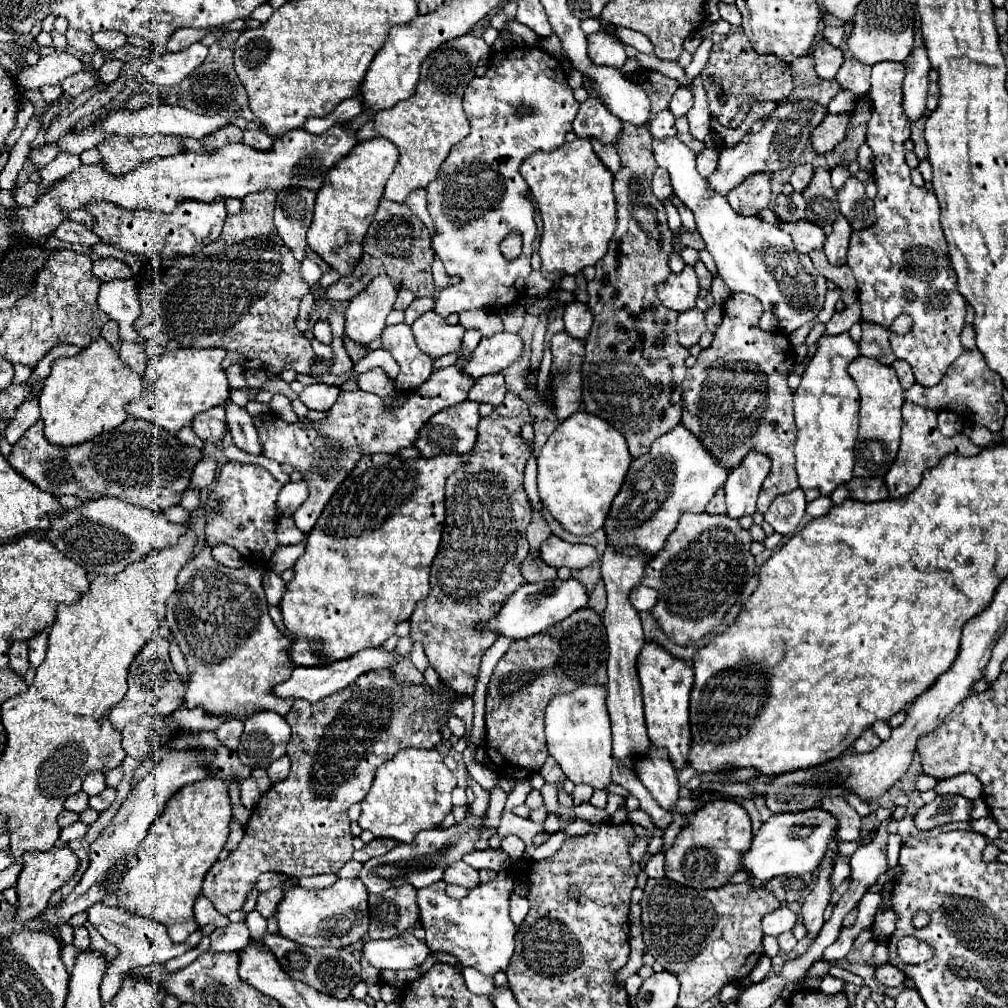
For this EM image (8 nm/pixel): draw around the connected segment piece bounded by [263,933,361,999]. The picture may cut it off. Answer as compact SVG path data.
M265 935L263 943L275 953L279 965L283 967L283 971L289 977L295 977L297 981L307 983L309 987L317 989L319 993L331 995L335 999L347 999L351 989L361 981L361 965L359 961L351 955L349 949L333 949L333 947L321 947L321 949L313 949L313 947L303 947L297 945L295 941L287 941L287 937L281 935Z

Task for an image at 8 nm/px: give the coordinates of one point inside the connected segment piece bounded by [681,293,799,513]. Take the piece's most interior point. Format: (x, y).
(732, 411)

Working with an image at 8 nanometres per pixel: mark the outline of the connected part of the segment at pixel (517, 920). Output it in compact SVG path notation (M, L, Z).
M513 895L513 897L511 897L511 921L513 921L517 927L523 923L527 911L529 911L529 901L523 899L523 897L519 897L519 895Z

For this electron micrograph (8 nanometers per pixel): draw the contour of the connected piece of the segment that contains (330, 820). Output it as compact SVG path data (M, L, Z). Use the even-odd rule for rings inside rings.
M375 669L375 671L367 671L363 673L363 677L359 677L359 681L353 681L347 689L343 689L343 693L333 693L331 697L325 697L323 701L317 701L315 705L307 705L307 701L293 701L293 707L291 711L287 713L287 723L291 727L291 739L287 743L287 757L291 759L291 771L287 775L287 779L279 781L279 783L273 783L271 789L267 793L261 795L261 799L257 801L253 813L251 813L251 819L249 823L245 825L245 835L241 839L241 843L237 845L235 851L229 853L227 859L219 859L211 871L205 875L205 881L203 881L203 889L201 889L201 895L207 897L213 907L227 915L231 911L237 911L243 907L243 903L247 901L247 895L253 891L255 883L259 881L259 875L261 873L267 873L267 871L275 871L275 873L283 873L283 875L289 875L289 877L313 877L313 875L325 875L325 873L337 873L353 855L353 845L351 845L351 831L349 831L349 819L347 819L347 809L353 805L353 803L359 803L365 799L365 795L369 793L371 789L371 783L375 779L375 771L379 765L383 765L385 761L393 759L395 753L399 753L399 749L407 749L407 747L415 747L415 749L435 749L437 743L441 741L441 735L439 735L439 725L445 725L445 721L449 719L449 705L455 701L457 693L453 689L447 689L447 685L441 683L439 691L431 691L431 687L427 685L411 685L411 683L397 683L393 679L393 675L385 669Z

